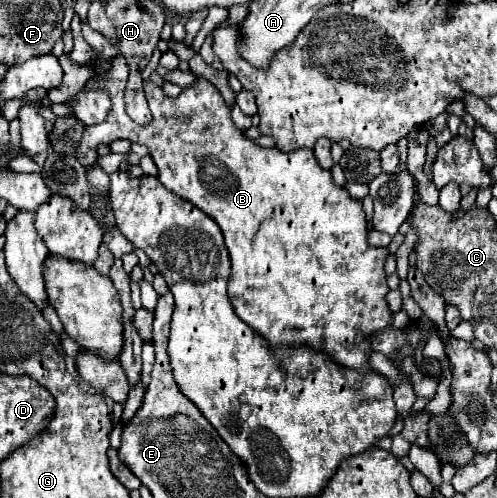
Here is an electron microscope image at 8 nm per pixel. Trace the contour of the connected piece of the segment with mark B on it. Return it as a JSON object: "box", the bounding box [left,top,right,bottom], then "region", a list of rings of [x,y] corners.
{"box":[77,54,393,372],"region":[[[117,54],[115,58],[111,60],[111,70],[103,76],[95,76],[87,82],[87,88],[105,88],[109,94],[111,94],[111,100],[113,100],[113,110],[109,112],[107,120],[97,124],[97,126],[87,126],[85,134],[83,134],[83,140],[77,148],[77,158],[79,162],[87,168],[91,166],[95,160],[97,160],[97,146],[99,144],[111,144],[113,140],[119,140],[119,138],[127,138],[131,142],[139,142],[139,144],[145,144],[149,148],[149,154],[153,158],[153,162],[157,164],[159,168],[159,180],[161,184],[175,192],[177,196],[189,200],[191,204],[195,204],[197,208],[201,208],[207,216],[211,216],[221,232],[223,232],[223,238],[225,238],[225,246],[229,250],[229,256],[231,256],[231,278],[229,278],[229,286],[227,286],[227,294],[229,294],[229,300],[235,308],[235,314],[245,322],[249,324],[259,336],[263,336],[271,346],[307,346],[315,352],[323,352],[327,354],[329,358],[335,358],[343,368],[351,368],[351,370],[363,370],[363,372],[371,372],[371,366],[369,366],[369,358],[373,354],[373,348],[371,348],[371,342],[373,342],[373,334],[375,332],[381,332],[385,328],[391,326],[391,318],[393,318],[393,312],[385,300],[387,292],[389,292],[389,286],[387,286],[387,280],[385,280],[385,260],[389,258],[389,250],[387,248],[371,248],[369,242],[367,242],[367,220],[365,220],[365,212],[361,208],[361,202],[353,200],[345,188],[337,186],[331,178],[331,172],[329,170],[321,170],[321,166],[317,164],[317,158],[313,154],[311,148],[301,148],[301,150],[293,150],[293,152],[281,152],[277,148],[261,148],[257,146],[253,140],[247,140],[243,136],[243,132],[239,128],[235,128],[233,120],[231,120],[231,108],[223,102],[223,96],[221,92],[217,90],[215,84],[211,84],[209,80],[205,80],[203,76],[197,76],[195,84],[191,84],[189,88],[183,88],[181,94],[177,98],[167,98],[159,86],[155,86],[153,82],[145,82],[145,96],[149,100],[149,108],[151,108],[151,114],[153,114],[153,120],[147,124],[147,126],[141,126],[137,122],[133,122],[127,112],[125,112],[125,102],[123,102],[123,92],[125,92],[125,82],[128,79],[128,66],[125,64],[125,58],[123,54]]]}

